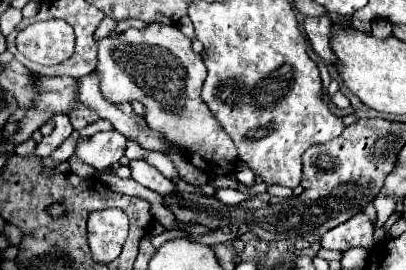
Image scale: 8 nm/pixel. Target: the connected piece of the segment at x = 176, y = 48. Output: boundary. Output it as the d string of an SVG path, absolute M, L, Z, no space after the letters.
M151 22L147 28L137 30L129 28L127 32L119 36L105 36L97 42L99 46L99 64L97 74L101 78L103 96L111 102L141 102L145 106L145 118L151 130L165 136L171 144L185 150L189 156L189 162L203 170L209 176L225 176L231 174L237 164L237 150L227 132L219 126L219 122L213 118L211 110L207 110L207 104L201 100L201 86L205 82L205 64L199 54L191 50L191 40L179 32L173 24L157 24Z

